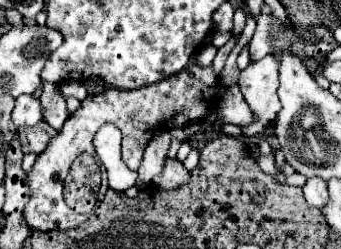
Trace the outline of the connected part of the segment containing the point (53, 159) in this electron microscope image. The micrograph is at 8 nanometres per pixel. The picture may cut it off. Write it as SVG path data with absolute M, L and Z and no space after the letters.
M190 63L178 75L164 79L162 83L154 83L150 87L140 87L132 91L108 87L100 95L88 95L84 101L80 101L80 109L70 113L60 133L50 141L50 147L46 147L46 151L38 155L32 171L28 173L28 185L32 195L30 195L30 203L24 209L24 217L30 229L66 231L82 225L90 217L90 215L74 213L64 203L62 185L70 171L72 161L78 155L90 153L92 157L96 157L92 139L104 123L114 123L122 131L122 161L132 171L136 171L140 167L144 149L152 139L152 135L158 129L176 129L176 127L184 127L188 121L206 119L206 115L212 111L218 99L218 89L220 89L220 77L214 73L212 65L202 67L198 63Z

